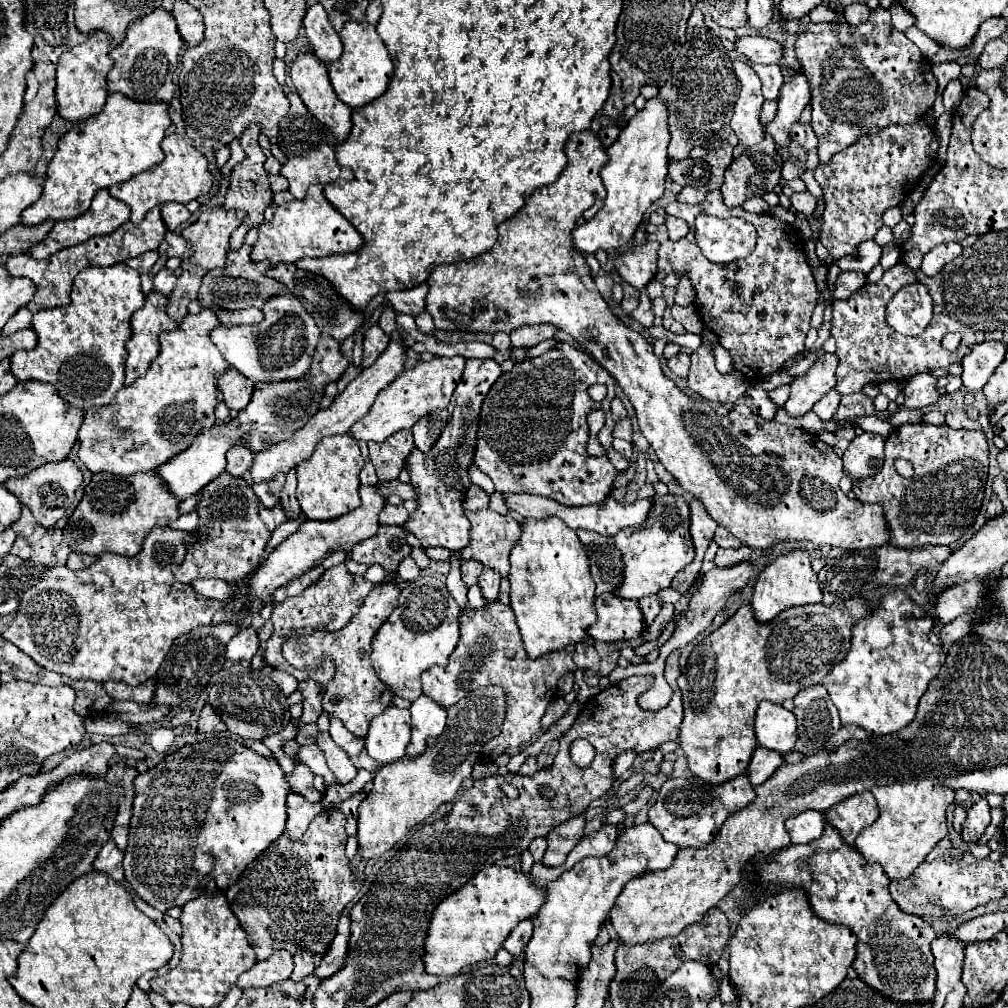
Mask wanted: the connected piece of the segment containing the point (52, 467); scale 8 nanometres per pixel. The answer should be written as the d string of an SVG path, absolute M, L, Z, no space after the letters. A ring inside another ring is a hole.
M64 459L60 463L46 463L24 477L8 479L4 483L4 487L8 491L12 491L20 499L20 503L24 503L32 511L32 515L36 517L36 521L42 527L52 527L66 513L66 509L72 505L74 493L80 487L80 483L82 483L80 469L76 467L76 463L72 459Z

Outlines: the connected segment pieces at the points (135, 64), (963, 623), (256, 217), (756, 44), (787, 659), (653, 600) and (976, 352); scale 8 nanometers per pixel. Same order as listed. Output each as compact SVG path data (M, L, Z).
M154 9L142 19L134 21L128 27L126 39L120 47L110 51L114 59L114 67L108 73L108 91L120 91L136 101L170 101L174 93L172 75L178 67L178 51L184 41L176 29L176 21L172 21L172 13L166 9Z
M962 615L962 617L956 617L954 621L946 623L942 629L940 629L940 641L942 643L954 643L958 639L962 639L964 635L970 633L970 627L972 625L972 615Z
M252 123L248 125L248 129L244 129L244 133L238 137L240 141L240 147L244 149L246 153L246 159L238 165L232 167L232 175L230 175L230 187L228 187L228 193L226 193L226 201L224 201L224 209L242 209L246 213L242 225L236 229L236 235L230 237L230 251L232 249L240 249L244 245L244 235L260 225L264 221L264 209L272 203L272 191L270 191L270 183L268 183L268 177L264 173L264 161L266 161L266 155L258 143L258 137L260 137L260 125Z
M750 35L750 37L740 37L736 41L736 49L750 61L750 63L760 63L760 65L770 65L770 63L780 63L784 55L784 47L768 37L762 35Z
M852 597L848 601L838 601L830 607L818 605L800 605L782 611L776 619L768 623L758 623L752 615L750 605L742 605L726 623L716 631L704 637L690 653L688 663L678 677L678 687L684 701L684 721L680 729L680 747L686 753L688 769L694 777L702 779L708 785L720 785L728 779L746 773L748 761L752 759L754 749L758 747L754 735L754 715L760 701L784 703L796 697L798 691L820 683L826 673L838 665L850 649L852 627L856 621L870 617L872 607L866 597Z
M648 595L648 597L640 599L638 603L640 603L640 609L642 609L644 619L646 619L648 623L652 623L654 617L656 617L656 615L660 613L660 609L662 609L662 601L660 601L658 595Z
M984 341L972 345L962 359L962 383L968 391L980 391L988 377L996 371L996 365L1004 361L1006 345L1000 341Z

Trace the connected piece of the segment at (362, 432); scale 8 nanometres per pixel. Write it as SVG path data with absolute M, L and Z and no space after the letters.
M434 357L430 361L418 361L414 367L404 369L384 391L378 393L368 415L352 425L350 433L356 439L364 441L386 441L388 435L400 429L412 429L412 425L420 421L420 417L426 417L430 411L446 409L456 385L460 383L464 363L466 357Z

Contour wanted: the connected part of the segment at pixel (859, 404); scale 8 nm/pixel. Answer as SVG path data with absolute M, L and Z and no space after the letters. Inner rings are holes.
M860 391L860 393L842 395L840 407L838 407L836 415L832 417L832 421L836 421L836 423L848 423L852 427L854 421L856 421L856 417L866 417L866 415L876 415L878 419L884 419L884 421L892 417L890 411L876 411L874 409L874 401Z

